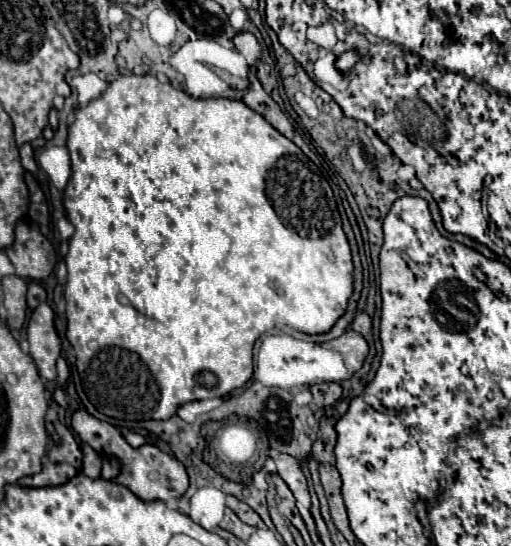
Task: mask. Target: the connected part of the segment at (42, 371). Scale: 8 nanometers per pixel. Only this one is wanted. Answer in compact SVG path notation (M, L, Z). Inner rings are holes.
M47 302L33 310L27 326L27 340L39 376L45 380L55 380L55 360L61 352L61 340L53 328L53 310Z

